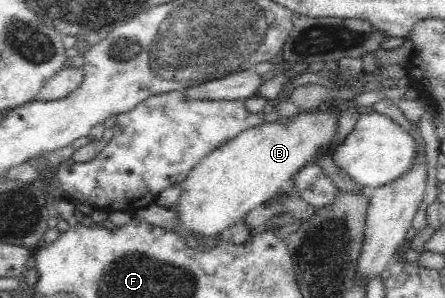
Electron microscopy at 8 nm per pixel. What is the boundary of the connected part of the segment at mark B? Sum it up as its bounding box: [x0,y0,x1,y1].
[168,106,339,238]

